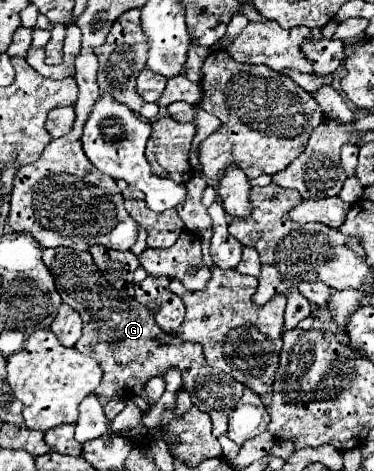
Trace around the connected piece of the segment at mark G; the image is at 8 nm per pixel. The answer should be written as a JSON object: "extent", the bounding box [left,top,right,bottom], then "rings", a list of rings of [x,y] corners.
{"extent":[43,247,245,437],"rings":[[[69,247],[45,249],[43,261],[55,279],[55,289],[63,303],[73,307],[83,319],[83,335],[75,349],[93,357],[103,369],[103,379],[91,395],[103,401],[131,399],[145,389],[145,383],[151,377],[165,375],[169,369],[179,369],[183,377],[183,389],[191,395],[193,405],[211,415],[213,435],[219,437],[227,431],[227,417],[245,389],[243,383],[207,365],[201,345],[165,335],[145,305],[127,293],[113,291],[87,251],[75,251]]]}

